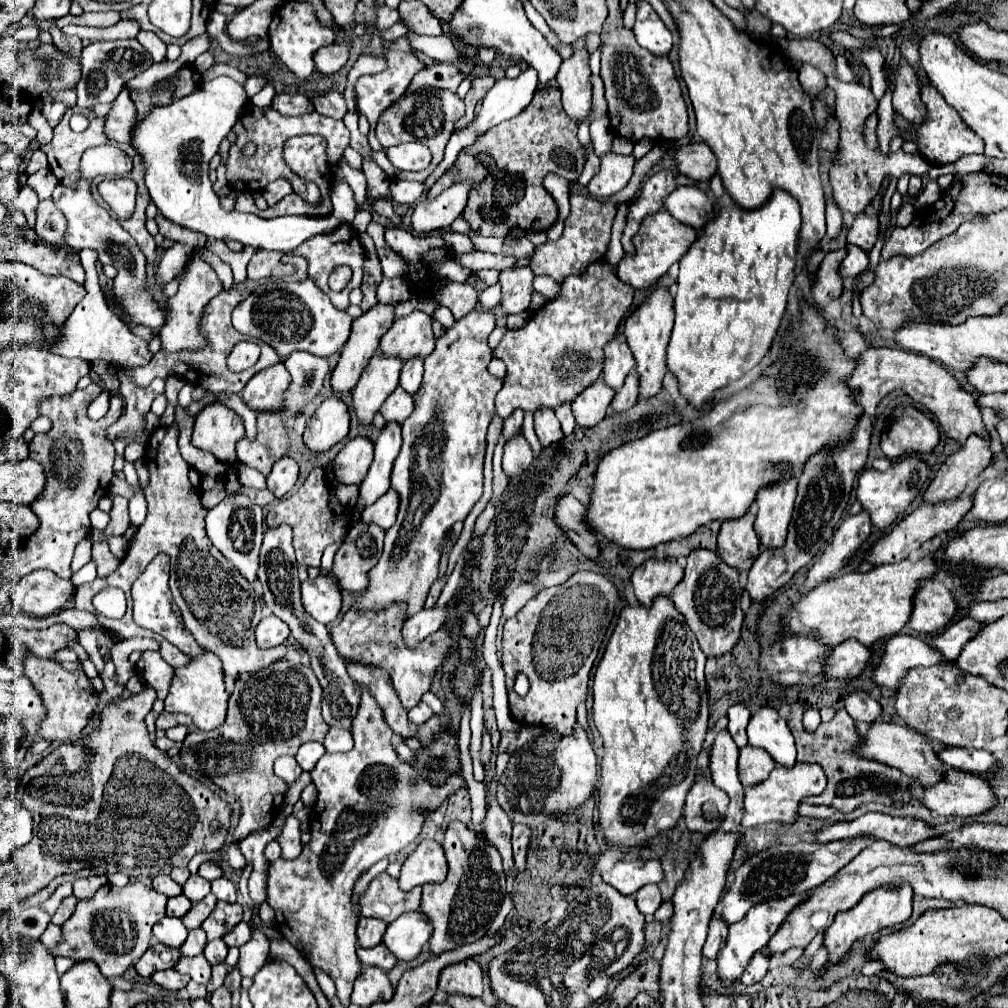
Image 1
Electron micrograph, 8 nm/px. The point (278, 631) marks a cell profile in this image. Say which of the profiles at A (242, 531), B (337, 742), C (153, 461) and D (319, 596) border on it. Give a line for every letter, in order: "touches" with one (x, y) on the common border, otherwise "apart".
A: apart
B: apart
C: touches (257, 644)
D: apart

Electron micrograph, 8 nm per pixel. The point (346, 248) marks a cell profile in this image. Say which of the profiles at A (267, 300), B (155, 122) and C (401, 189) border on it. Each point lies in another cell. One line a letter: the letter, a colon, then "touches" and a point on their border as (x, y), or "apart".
A: touches (326, 294)
B: touches (316, 235)
C: apart

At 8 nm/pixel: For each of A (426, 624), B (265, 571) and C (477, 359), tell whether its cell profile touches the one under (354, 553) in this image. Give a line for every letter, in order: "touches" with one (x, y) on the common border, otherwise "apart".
A: apart
B: apart
C: touches (375, 564)

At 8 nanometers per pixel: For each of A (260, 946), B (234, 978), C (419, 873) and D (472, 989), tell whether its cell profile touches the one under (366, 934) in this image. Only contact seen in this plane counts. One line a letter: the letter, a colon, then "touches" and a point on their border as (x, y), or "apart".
A: apart
B: apart
C: apart
D: apart

